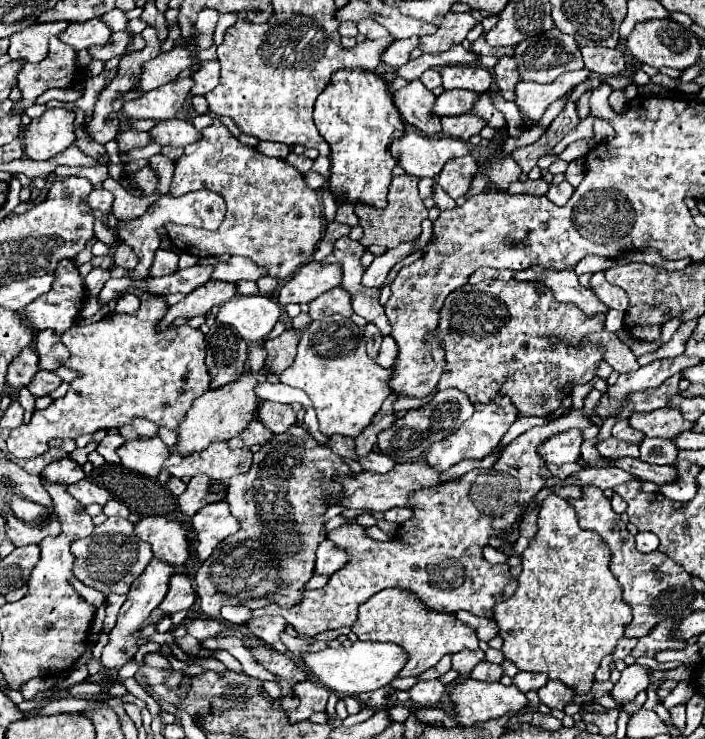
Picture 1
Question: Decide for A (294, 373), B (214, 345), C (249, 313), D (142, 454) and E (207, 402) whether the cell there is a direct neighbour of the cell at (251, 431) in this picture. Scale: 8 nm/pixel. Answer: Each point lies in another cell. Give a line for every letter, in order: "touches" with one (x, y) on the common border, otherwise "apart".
A: apart
B: apart
C: apart
D: apart
E: touches (241, 431)

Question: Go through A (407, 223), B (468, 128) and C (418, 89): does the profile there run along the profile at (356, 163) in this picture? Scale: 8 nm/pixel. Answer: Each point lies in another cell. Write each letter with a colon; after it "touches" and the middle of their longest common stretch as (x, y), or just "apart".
A: touches (386, 199)
B: apart
C: touches (396, 108)

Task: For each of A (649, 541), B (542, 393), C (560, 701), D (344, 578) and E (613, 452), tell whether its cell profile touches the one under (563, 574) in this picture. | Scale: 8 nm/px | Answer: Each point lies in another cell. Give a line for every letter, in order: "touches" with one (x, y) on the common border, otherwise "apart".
A: apart
B: apart
C: touches (565, 685)
D: touches (506, 598)
E: apart

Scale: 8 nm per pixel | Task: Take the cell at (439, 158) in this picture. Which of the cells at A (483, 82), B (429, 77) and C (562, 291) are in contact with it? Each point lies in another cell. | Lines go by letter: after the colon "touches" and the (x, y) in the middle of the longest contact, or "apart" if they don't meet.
A: apart
B: apart
C: apart

